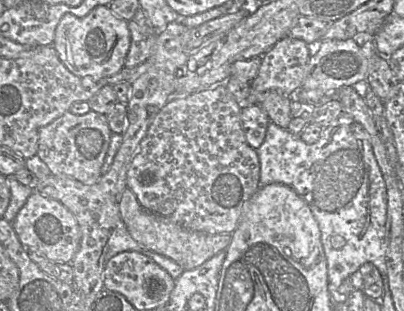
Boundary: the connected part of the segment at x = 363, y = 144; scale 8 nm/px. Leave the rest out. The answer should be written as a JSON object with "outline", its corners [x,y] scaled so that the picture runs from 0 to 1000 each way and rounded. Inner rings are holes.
{"outline":[[[849,360],[829,389],[800,408],[785,457],[762,463],[745,447],[743,434],[728,434],[671,389],[656,450],[634,482],[644,514],[646,598],[673,588],[710,595],[750,637],[770,672],[792,733],[809,836],[812,907],[819,916],[839,926],[861,887],[889,871],[903,846],[928,852],[946,887],[958,878],[958,605],[926,495],[916,434],[891,395]],[[827,756],[847,756],[856,768],[859,781],[849,797],[824,797],[819,765]]]}

